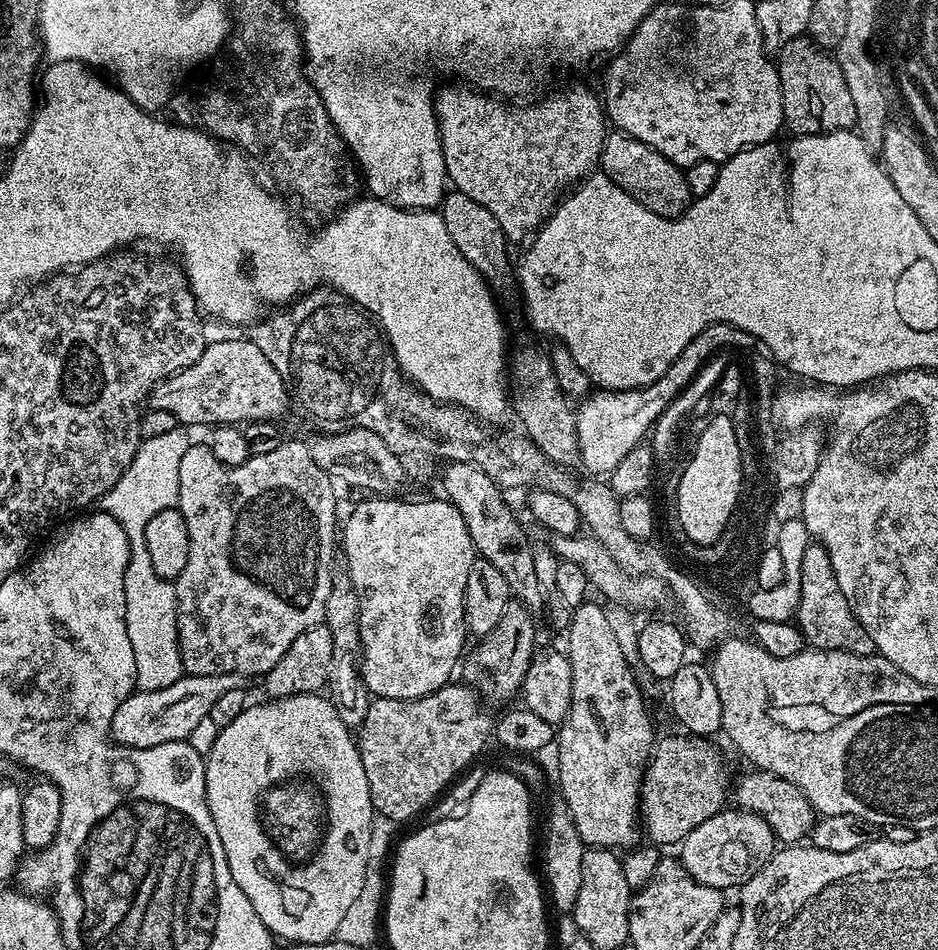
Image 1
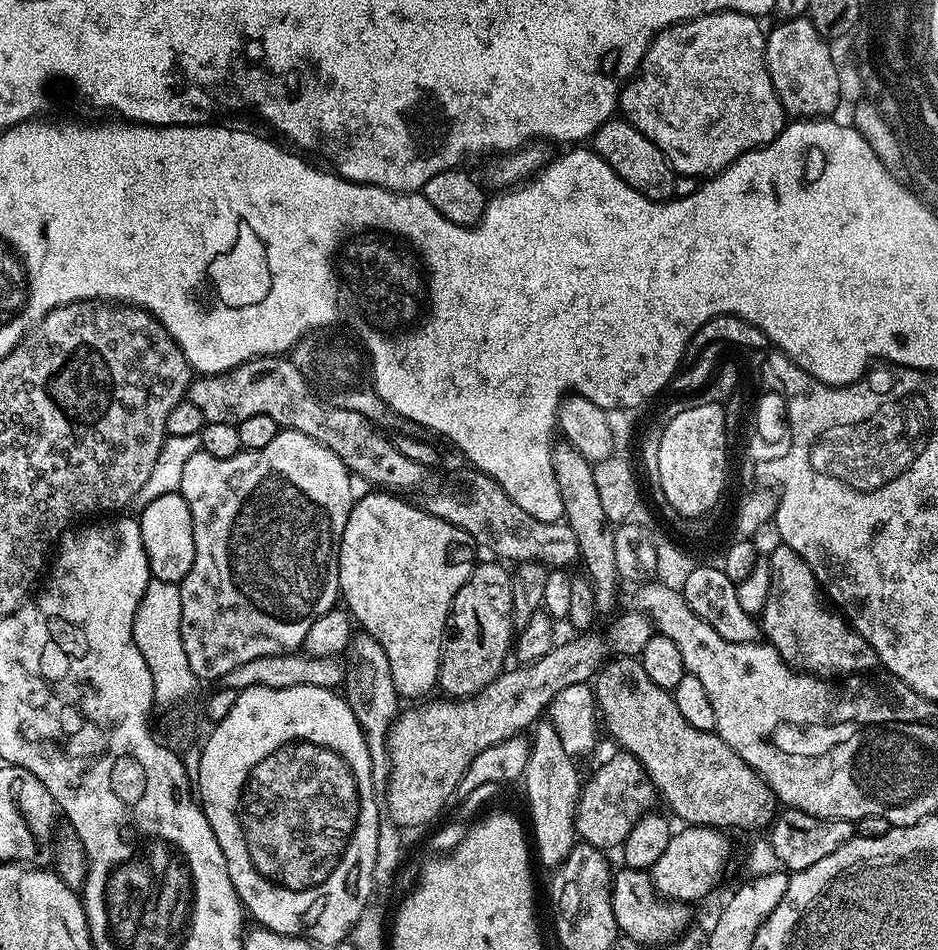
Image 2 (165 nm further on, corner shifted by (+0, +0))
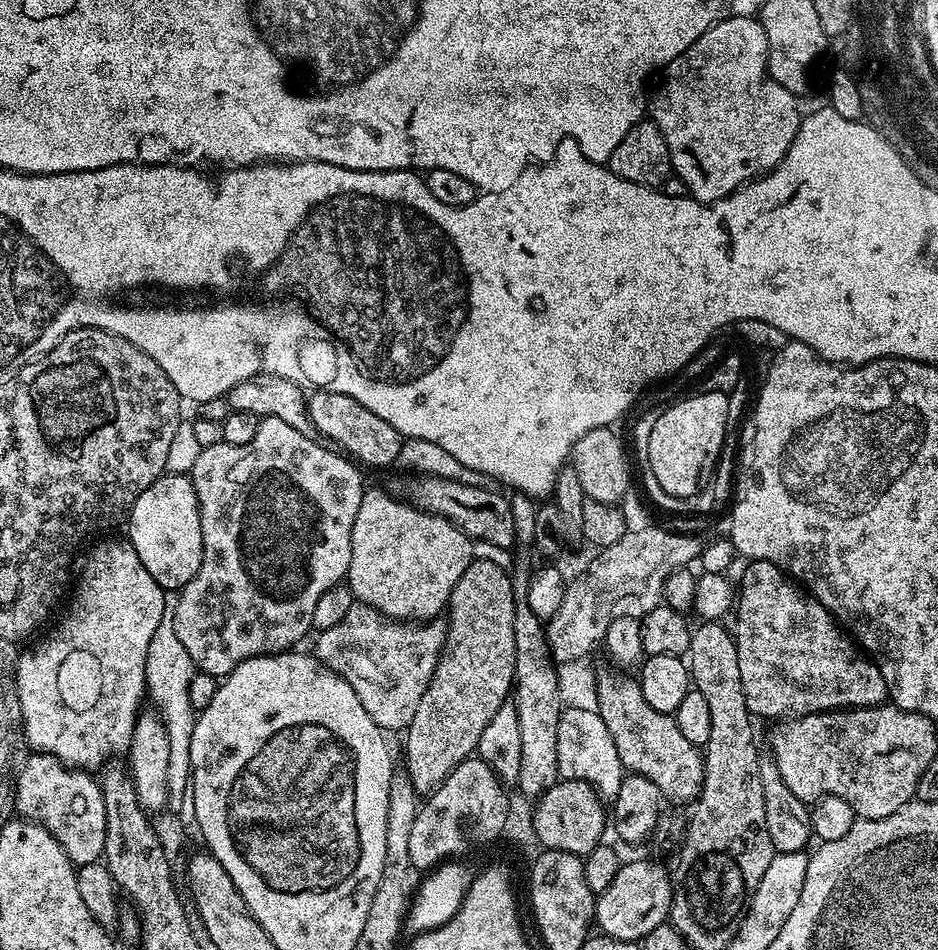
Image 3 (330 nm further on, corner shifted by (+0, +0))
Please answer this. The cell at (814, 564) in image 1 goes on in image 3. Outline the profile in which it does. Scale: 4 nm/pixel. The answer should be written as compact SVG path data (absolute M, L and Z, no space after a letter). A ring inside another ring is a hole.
M748 561L746 572L738 583L734 616L735 612L738 674L742 678L746 706L753 717L780 716L783 712L807 714L845 708L875 708L889 699L888 683L882 678L875 660L853 643L832 613L827 612L811 594L801 591L774 562Z

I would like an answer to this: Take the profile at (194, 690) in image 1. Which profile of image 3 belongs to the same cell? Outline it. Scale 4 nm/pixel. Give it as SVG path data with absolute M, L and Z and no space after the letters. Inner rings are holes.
M354 602L338 626L319 633L314 655L331 672L337 672L358 694L366 714L385 733L407 729L430 686L430 678L440 661L448 637L445 621L433 618L427 622L390 620L370 606Z

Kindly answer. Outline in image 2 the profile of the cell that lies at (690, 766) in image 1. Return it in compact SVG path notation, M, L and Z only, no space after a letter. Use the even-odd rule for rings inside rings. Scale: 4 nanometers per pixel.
M613 751L613 756L583 781L580 797L576 799L576 835L581 841L601 850L619 849L634 822L653 807L654 789L644 768L630 753Z

